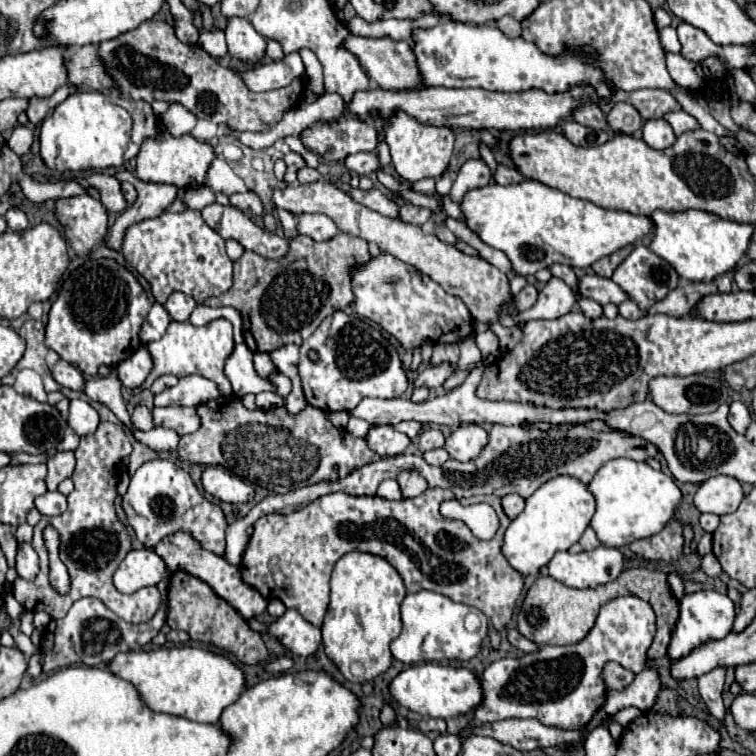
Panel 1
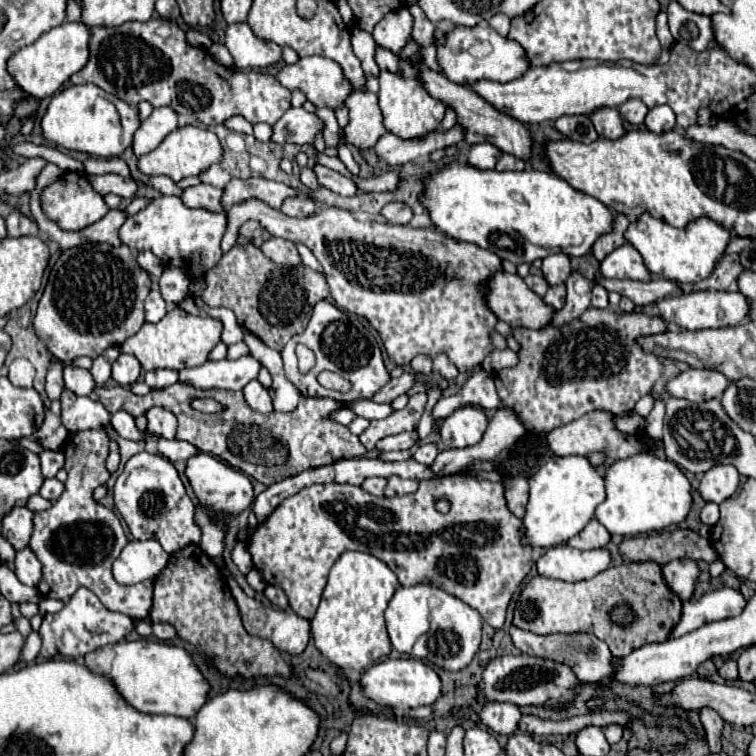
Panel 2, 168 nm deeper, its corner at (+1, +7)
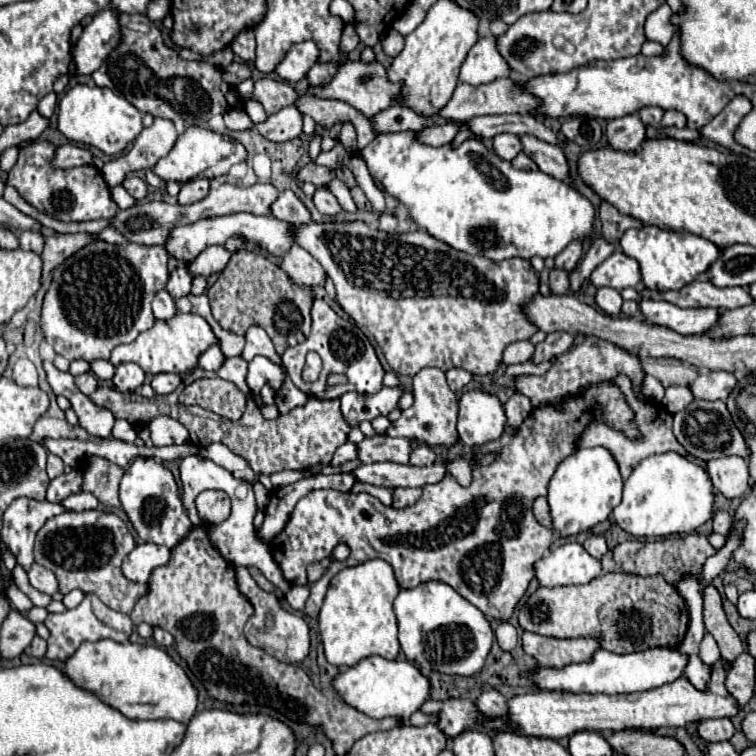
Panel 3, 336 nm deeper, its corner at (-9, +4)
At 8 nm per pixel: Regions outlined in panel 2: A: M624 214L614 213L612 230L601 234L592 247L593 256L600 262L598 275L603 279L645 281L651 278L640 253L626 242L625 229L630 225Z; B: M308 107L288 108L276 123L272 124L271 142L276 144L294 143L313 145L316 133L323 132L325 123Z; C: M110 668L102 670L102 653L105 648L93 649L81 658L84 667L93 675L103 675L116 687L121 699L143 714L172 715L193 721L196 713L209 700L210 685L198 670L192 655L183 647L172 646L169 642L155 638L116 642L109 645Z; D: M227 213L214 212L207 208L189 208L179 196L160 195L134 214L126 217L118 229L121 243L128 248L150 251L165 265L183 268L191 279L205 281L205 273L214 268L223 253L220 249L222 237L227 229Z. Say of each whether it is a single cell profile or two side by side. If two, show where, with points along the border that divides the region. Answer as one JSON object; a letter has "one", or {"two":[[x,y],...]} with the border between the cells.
{"A":{"two":[[627,243],[612,249],[599,261]]},"B":"one","C":"one","D":"one"}

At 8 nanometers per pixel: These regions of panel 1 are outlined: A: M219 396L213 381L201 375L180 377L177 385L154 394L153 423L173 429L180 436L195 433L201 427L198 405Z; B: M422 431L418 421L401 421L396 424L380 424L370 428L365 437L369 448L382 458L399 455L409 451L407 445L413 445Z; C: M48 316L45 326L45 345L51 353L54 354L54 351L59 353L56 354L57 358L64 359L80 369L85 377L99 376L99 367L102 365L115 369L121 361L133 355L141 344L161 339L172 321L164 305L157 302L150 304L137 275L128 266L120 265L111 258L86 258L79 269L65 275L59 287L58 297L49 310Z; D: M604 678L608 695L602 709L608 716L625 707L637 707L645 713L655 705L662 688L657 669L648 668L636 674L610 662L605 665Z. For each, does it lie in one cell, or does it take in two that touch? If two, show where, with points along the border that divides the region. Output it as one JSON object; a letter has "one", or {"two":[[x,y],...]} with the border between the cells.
{"A":{"two":[[197,406],[172,405],[154,408]]},"B":{"two":[[391,425],[399,432],[403,432],[413,442]]},"C":{"two":[[152,305],[140,326],[139,339],[142,343]]},"D":{"two":[[635,673],[634,678],[623,689],[608,690]]}}

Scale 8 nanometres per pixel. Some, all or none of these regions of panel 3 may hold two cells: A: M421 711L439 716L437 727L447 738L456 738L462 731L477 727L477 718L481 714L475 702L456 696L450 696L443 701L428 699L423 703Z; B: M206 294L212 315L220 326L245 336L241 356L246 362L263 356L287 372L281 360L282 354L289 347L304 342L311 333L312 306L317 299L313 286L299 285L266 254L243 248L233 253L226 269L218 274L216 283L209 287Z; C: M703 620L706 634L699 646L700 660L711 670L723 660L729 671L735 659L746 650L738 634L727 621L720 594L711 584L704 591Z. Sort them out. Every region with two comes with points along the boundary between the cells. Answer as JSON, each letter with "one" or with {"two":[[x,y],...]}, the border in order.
{"A":"one","B":{"two":[[245,335],[245,332],[252,325],[259,326],[268,335],[274,349],[280,356]]},"C":{"two":[[706,633],[713,638],[719,648],[721,659]]}}

